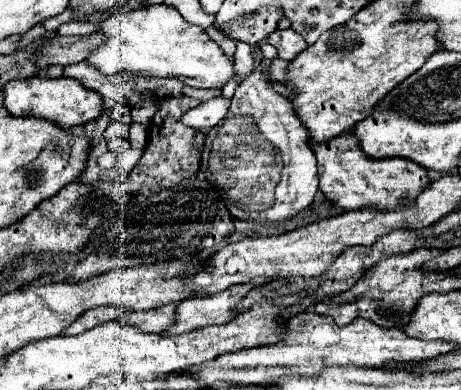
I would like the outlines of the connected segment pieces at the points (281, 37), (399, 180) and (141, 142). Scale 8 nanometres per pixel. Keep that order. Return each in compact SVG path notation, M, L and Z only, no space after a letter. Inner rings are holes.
M293 28L271 32L267 36L267 42L277 48L277 56L283 60L293 60L301 50L307 48L305 38L299 32L295 32Z
M341 134L327 142L311 142L317 156L319 168L319 190L343 210L397 210L403 204L413 204L415 196L429 186L431 178L427 170L411 160L369 160L357 148L357 138L353 134Z
M131 124L129 144L131 144L131 148L145 150L145 144L147 144L147 128L143 124Z

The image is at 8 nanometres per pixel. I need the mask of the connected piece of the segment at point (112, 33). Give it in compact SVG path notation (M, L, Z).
M153 4L123 14L111 14L99 22L97 34L103 34L105 42L99 44L85 62L107 76L173 76L191 80L195 88L223 88L233 76L233 62L227 60L219 44L213 42L201 26L183 20L173 6Z

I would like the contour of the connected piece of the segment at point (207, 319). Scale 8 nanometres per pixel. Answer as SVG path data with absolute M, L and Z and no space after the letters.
M237 284L213 296L195 296L179 302L175 322L167 330L163 330L161 336L175 336L195 328L229 322L235 316L231 310L241 302L249 288L251 284Z

